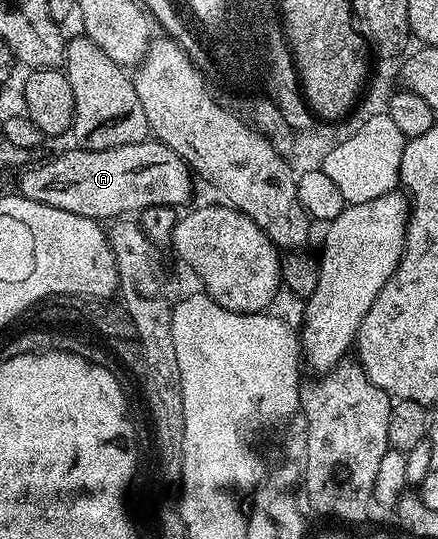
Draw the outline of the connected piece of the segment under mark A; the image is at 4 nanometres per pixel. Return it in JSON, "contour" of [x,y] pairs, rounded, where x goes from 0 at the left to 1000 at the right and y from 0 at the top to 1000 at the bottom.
{"contour":[[[358,258],[237,280],[162,273],[153,284],[89,306],[71,304],[39,325],[39,356],[48,364],[110,384],[137,384],[137,391],[164,391],[164,399],[208,403],[226,414],[240,412],[240,403],[279,406],[358,380],[409,384],[443,351],[434,338],[438,315],[425,297]]]}

